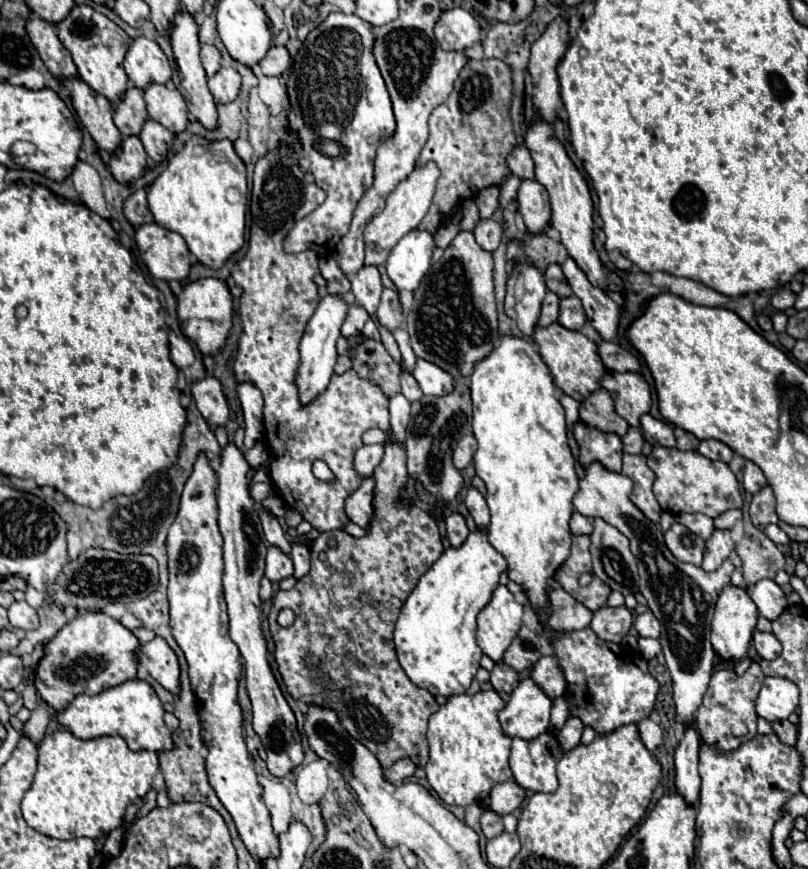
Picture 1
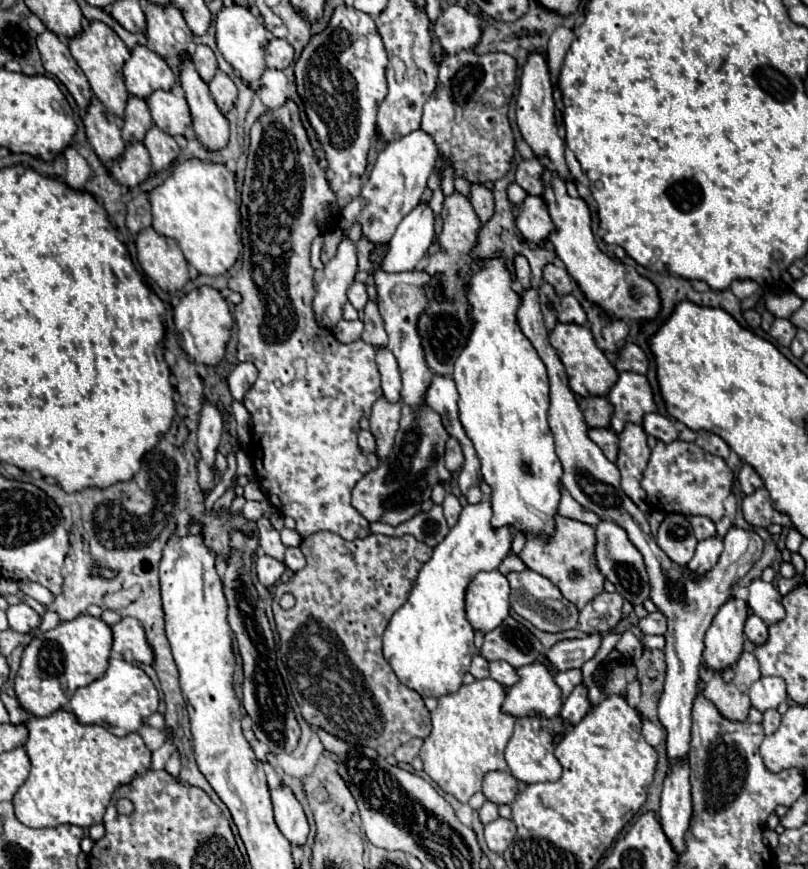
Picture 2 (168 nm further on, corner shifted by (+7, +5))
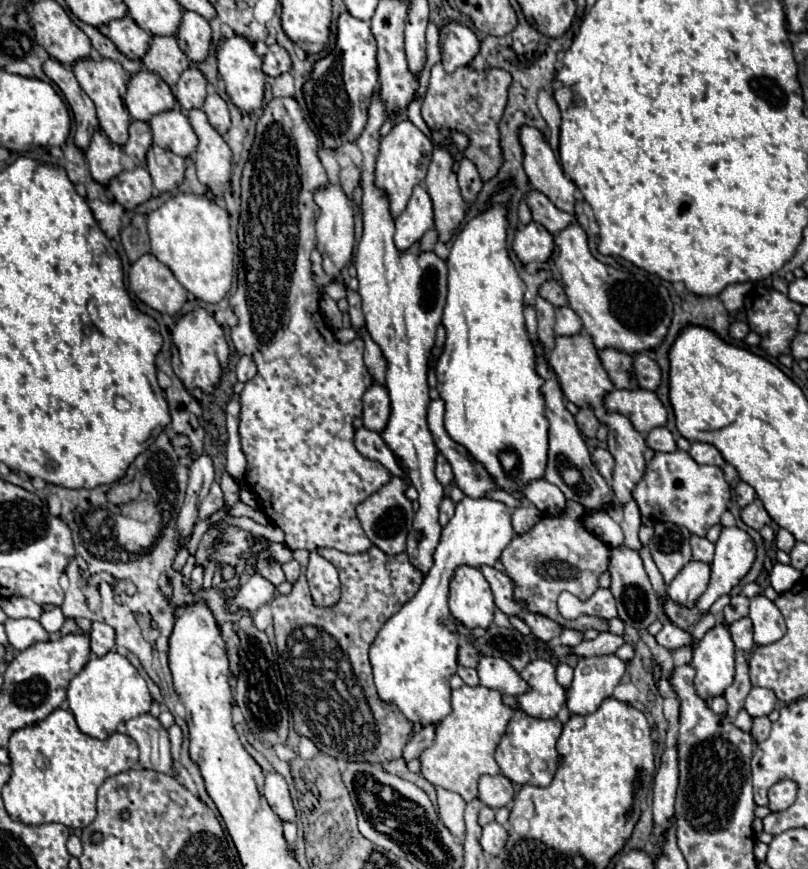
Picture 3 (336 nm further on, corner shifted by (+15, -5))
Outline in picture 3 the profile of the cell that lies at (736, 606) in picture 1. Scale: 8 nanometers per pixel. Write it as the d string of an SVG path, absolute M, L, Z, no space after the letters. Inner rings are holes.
M714 626L694 648L694 688L700 698L722 696L734 680L734 642L726 626Z

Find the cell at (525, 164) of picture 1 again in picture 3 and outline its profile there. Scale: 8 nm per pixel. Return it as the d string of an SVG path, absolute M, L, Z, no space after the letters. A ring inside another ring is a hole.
M532 190L526 196L526 202L528 202L530 210L532 210L534 222L536 224L542 224L552 236L556 236L556 232L562 232L574 220L574 216L558 210L544 194L540 194L536 190Z

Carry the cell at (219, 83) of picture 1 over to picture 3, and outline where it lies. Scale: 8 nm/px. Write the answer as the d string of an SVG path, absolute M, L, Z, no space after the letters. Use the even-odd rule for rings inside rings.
M210 94L202 106L202 110L206 112L208 116L208 122L212 124L212 128L218 132L218 134L226 134L228 128L230 128L230 114L228 114L228 106L226 102L218 96L218 94Z

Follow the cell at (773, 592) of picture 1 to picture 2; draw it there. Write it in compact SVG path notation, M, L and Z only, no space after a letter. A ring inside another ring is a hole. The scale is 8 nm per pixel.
M756 578L750 582L748 590L750 590L748 606L758 618L762 618L766 624L776 624L784 618L784 608L780 602L782 596L774 584Z

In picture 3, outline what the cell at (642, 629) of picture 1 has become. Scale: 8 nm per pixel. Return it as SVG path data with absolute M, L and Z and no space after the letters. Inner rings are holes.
M666 622L662 626L662 630L658 632L656 636L658 644L668 648L668 650L678 650L678 648L694 648L694 638L688 630L672 624L672 622Z

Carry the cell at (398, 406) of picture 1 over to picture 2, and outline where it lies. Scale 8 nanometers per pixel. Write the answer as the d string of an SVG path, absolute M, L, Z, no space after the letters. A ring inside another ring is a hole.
M382 348L376 352L376 362L378 362L378 370L382 376L382 392L384 398L388 398L388 402L402 402L400 398L400 370L398 370L398 362L394 358L394 354L388 348Z

